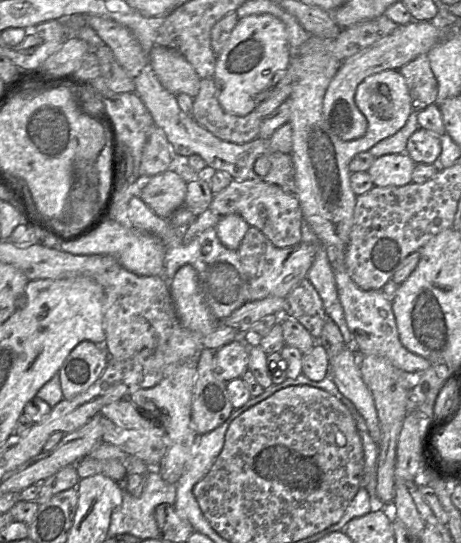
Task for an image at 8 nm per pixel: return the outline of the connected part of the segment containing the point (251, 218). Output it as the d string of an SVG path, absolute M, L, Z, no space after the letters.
M232 180L225 189L213 196L209 209L221 217L240 215L250 227L260 230L278 248L287 248L302 242L303 215L299 200L296 195L290 195L277 185L253 180Z

